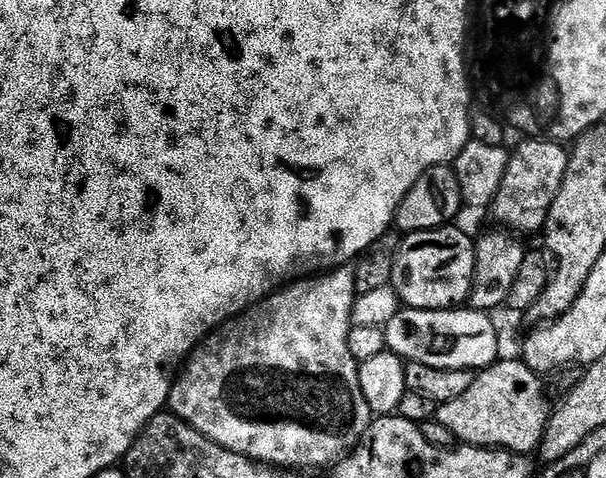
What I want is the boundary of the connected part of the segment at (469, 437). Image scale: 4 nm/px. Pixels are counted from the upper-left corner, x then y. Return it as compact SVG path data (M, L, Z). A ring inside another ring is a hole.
M498 360L476 374L472 387L459 399L444 402L437 421L466 445L483 445L494 449L510 449L512 453L532 454L545 439L549 420L553 418L555 401L549 398L546 378L536 373L524 360Z

